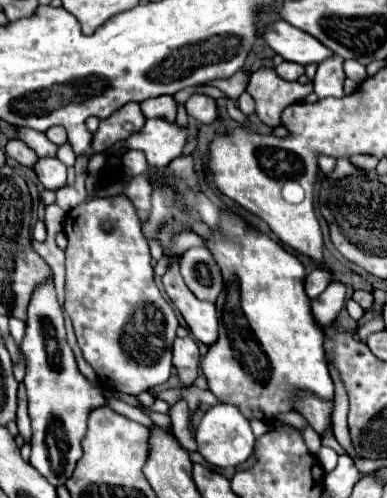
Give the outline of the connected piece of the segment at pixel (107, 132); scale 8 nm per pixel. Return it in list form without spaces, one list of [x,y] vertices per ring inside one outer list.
[[[127,103],[99,123],[99,129],[93,135],[91,147],[95,153],[101,153],[107,147],[111,147],[113,143],[123,141],[129,135],[133,135],[143,125],[145,125],[145,115],[141,111],[141,105],[139,103]]]

